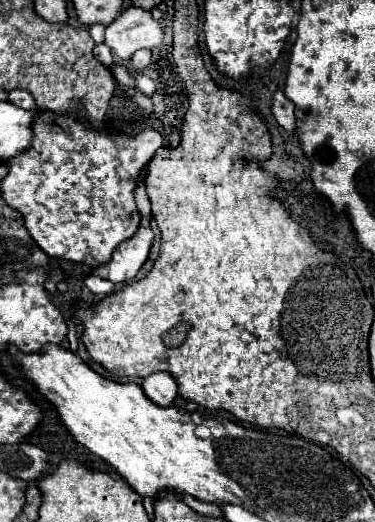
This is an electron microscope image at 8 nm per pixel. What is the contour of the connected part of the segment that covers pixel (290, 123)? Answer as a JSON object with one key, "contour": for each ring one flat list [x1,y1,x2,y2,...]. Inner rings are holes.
{"contour":[[282,90,274,92,272,96,272,114,276,118,276,122,288,130,288,132,294,132,296,128,296,116,294,116,294,104,284,96]]}

